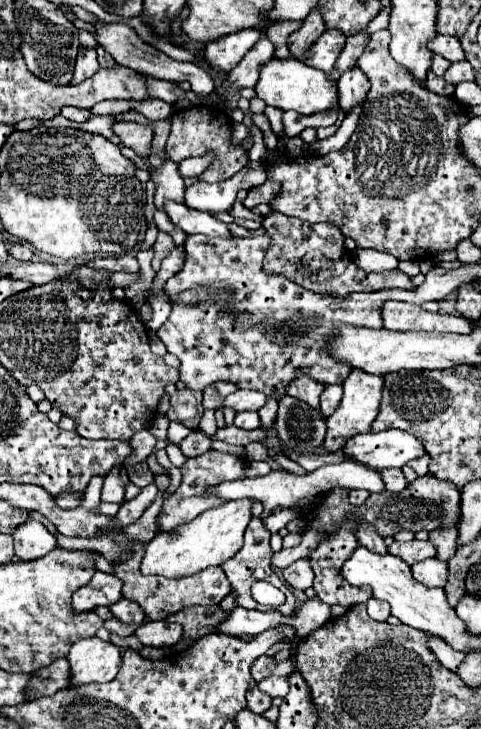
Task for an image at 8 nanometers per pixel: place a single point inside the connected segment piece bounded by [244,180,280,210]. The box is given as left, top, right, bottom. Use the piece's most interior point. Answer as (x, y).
(263, 195)

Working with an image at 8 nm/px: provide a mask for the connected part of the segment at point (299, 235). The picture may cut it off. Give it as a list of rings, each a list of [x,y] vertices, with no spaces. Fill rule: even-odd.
[[[272,210],[262,220],[264,232],[272,238],[266,258],[264,258],[264,272],[288,276],[294,284],[318,292],[318,294],[330,294],[330,296],[348,296],[352,292],[376,292],[384,288],[402,288],[402,290],[414,290],[410,276],[406,276],[402,270],[388,270],[380,274],[368,274],[362,268],[356,266],[356,262],[348,256],[340,256],[340,250],[344,248],[344,234],[334,224],[310,224],[298,218],[284,216],[276,210]],[[318,250],[324,252],[324,258],[318,256]]]

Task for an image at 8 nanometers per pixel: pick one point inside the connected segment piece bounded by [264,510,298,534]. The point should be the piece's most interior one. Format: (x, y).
(277, 521)

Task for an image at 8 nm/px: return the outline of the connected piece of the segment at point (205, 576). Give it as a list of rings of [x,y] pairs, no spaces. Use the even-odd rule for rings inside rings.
[[[132,542],[132,548],[134,548],[132,558],[128,562],[116,564],[114,574],[122,580],[122,596],[128,598],[128,600],[138,602],[144,608],[148,620],[164,620],[170,614],[174,614],[174,612],[178,612],[186,606],[192,606],[192,604],[202,604],[202,606],[212,606],[214,604],[216,606],[232,590],[230,582],[228,582],[228,578],[224,578],[224,570],[220,566],[212,566],[212,568],[206,568],[198,574],[178,578],[178,580],[170,580],[170,578],[162,578],[162,576],[144,576],[144,574],[140,574],[140,560],[144,556],[146,544]]]

